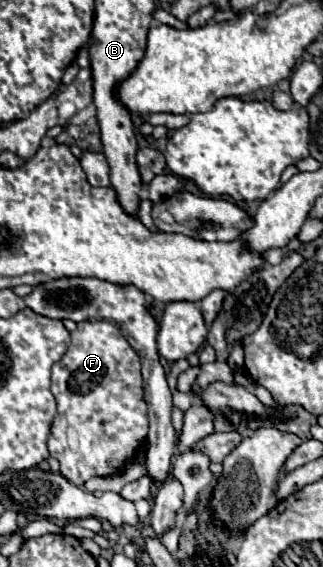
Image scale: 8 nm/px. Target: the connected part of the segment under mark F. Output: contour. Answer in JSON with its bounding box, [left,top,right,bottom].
[48,323,148,487]

